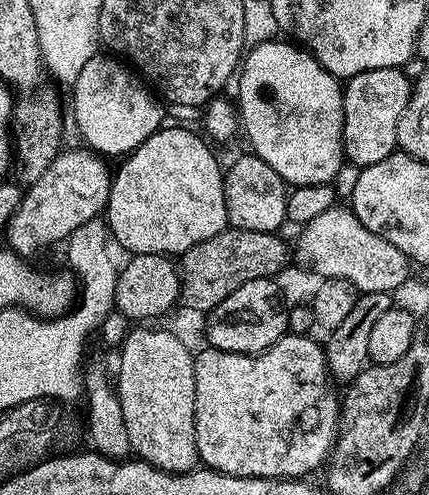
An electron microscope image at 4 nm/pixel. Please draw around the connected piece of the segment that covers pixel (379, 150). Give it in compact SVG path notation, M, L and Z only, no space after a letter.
M403 68L364 70L342 85L343 155L348 165L368 168L396 151L397 126L413 95L413 80L405 73Z

